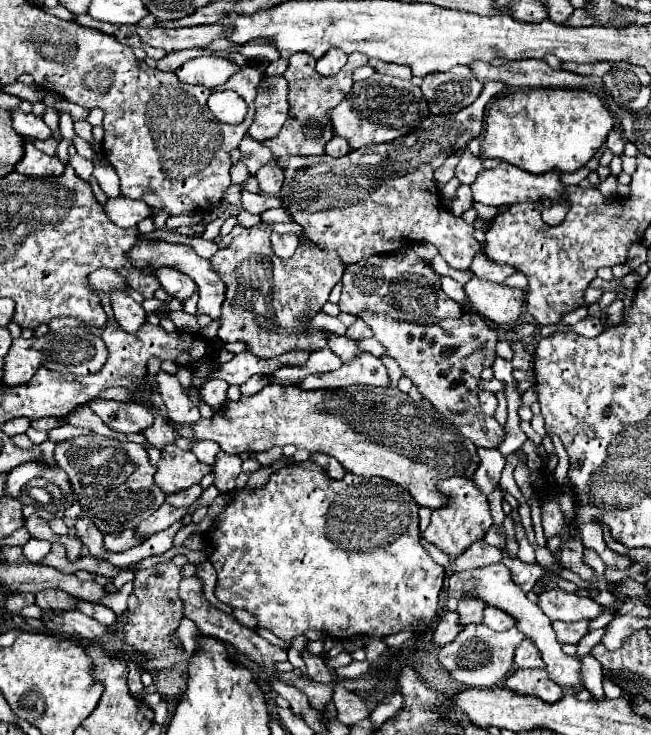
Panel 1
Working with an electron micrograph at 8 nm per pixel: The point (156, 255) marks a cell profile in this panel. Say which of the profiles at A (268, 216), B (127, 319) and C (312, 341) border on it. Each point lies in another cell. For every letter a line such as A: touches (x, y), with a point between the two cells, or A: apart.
A: apart
B: apart
C: touches (224, 284)

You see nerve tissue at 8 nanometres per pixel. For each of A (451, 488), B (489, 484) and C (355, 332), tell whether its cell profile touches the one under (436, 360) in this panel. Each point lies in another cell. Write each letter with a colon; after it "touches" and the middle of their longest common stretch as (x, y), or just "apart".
A: apart
B: touches (487, 448)
C: touches (367, 325)

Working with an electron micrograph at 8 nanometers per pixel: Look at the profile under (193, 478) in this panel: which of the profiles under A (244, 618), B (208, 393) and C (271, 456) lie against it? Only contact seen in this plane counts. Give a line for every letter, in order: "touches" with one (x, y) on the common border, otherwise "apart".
A: apart
B: apart
C: apart

